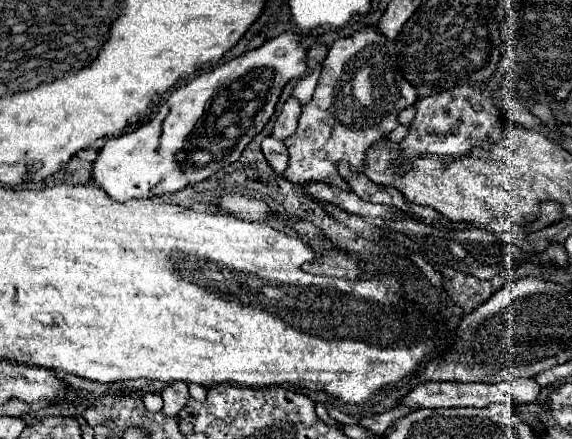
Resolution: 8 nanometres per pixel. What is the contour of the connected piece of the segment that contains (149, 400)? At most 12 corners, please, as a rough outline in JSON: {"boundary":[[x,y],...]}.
{"boundary":[[146,393],[143,403],[147,410],[159,412],[163,407],[161,395]]}

